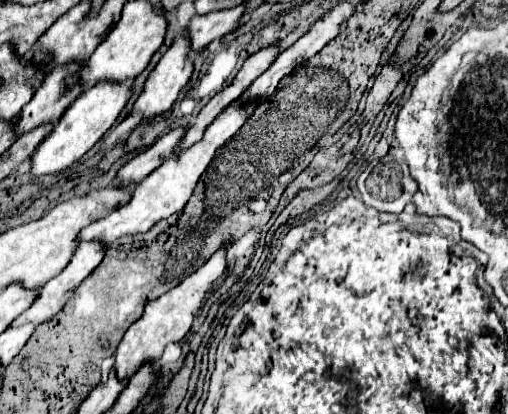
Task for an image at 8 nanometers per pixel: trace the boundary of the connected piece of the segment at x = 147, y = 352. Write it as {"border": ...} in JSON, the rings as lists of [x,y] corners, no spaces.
{"border":[[[221,247],[203,267],[199,267],[193,275],[189,275],[183,283],[179,283],[177,287],[173,287],[171,291],[167,291],[165,295],[161,295],[155,301],[149,301],[143,315],[127,329],[125,337],[121,339],[117,351],[115,351],[115,363],[113,363],[113,371],[117,373],[117,377],[129,379],[139,367],[143,367],[145,363],[153,363],[161,357],[163,349],[169,343],[181,343],[181,339],[187,335],[187,331],[191,329],[191,319],[193,313],[197,311],[197,307],[203,303],[205,293],[211,289],[211,285],[225,273],[227,269],[227,261],[225,261],[225,247]]]}

